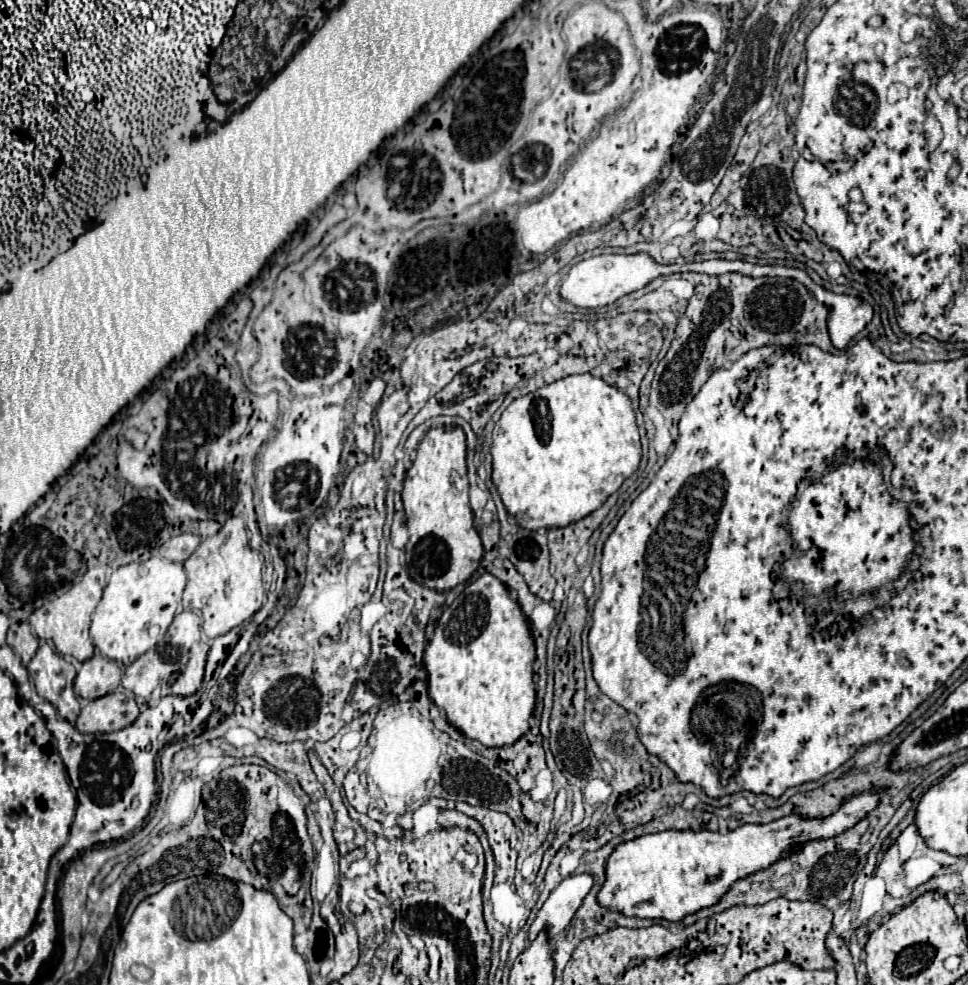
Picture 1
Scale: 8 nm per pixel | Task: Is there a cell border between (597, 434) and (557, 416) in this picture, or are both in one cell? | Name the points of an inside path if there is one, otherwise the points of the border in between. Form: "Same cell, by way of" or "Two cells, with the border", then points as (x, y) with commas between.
Same cell, by way of (580, 426)

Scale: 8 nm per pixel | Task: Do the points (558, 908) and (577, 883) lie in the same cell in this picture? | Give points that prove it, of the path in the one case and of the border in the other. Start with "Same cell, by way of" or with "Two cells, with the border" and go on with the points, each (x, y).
Same cell, by way of (564, 898)

